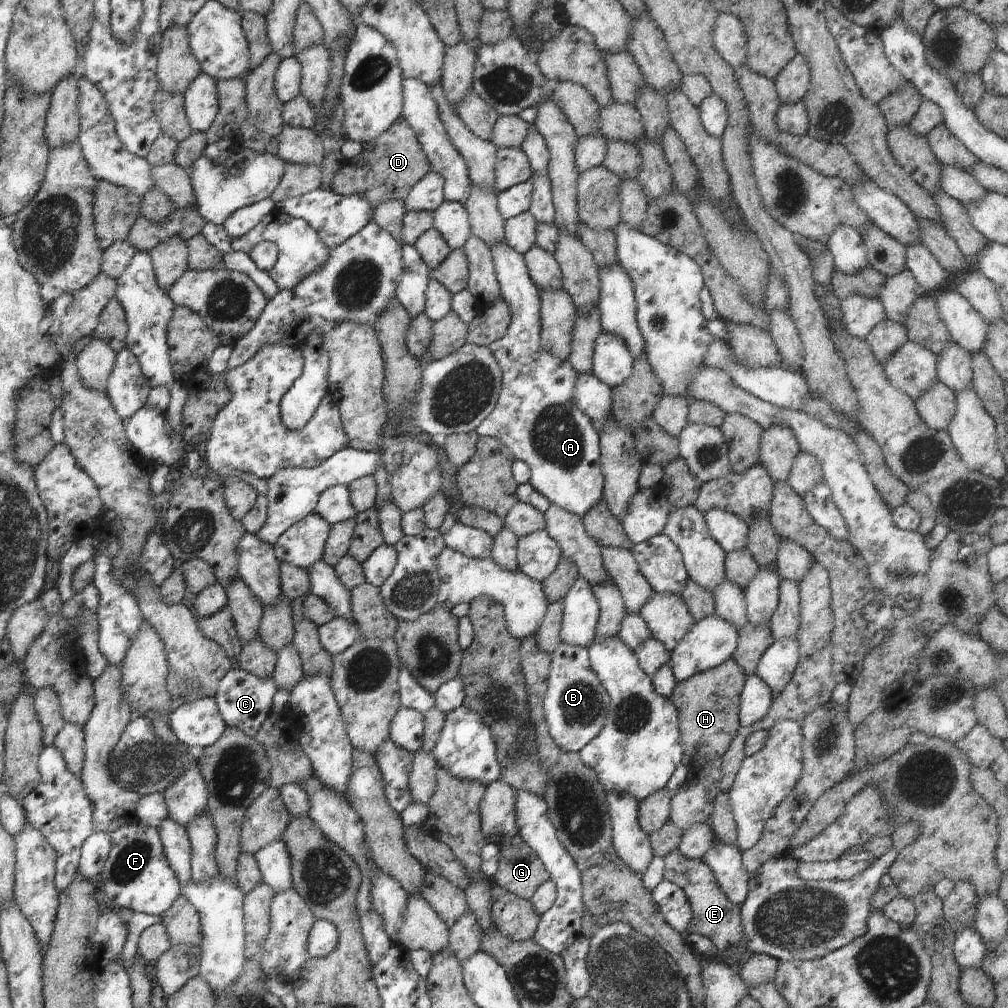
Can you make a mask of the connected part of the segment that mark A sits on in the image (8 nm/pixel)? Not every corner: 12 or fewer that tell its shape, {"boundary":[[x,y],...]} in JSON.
{"boundary":[[491,248],[511,321],[489,349],[503,385],[475,430],[584,518],[604,490],[577,372],[540,345],[524,255]]}

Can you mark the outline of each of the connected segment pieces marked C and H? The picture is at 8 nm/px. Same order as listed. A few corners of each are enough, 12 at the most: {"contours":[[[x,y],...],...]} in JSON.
{"contours":[[[235,666],[214,697],[225,725],[254,737],[272,712],[273,676]],[[744,669],[677,682],[681,763],[721,759],[741,727]]]}

